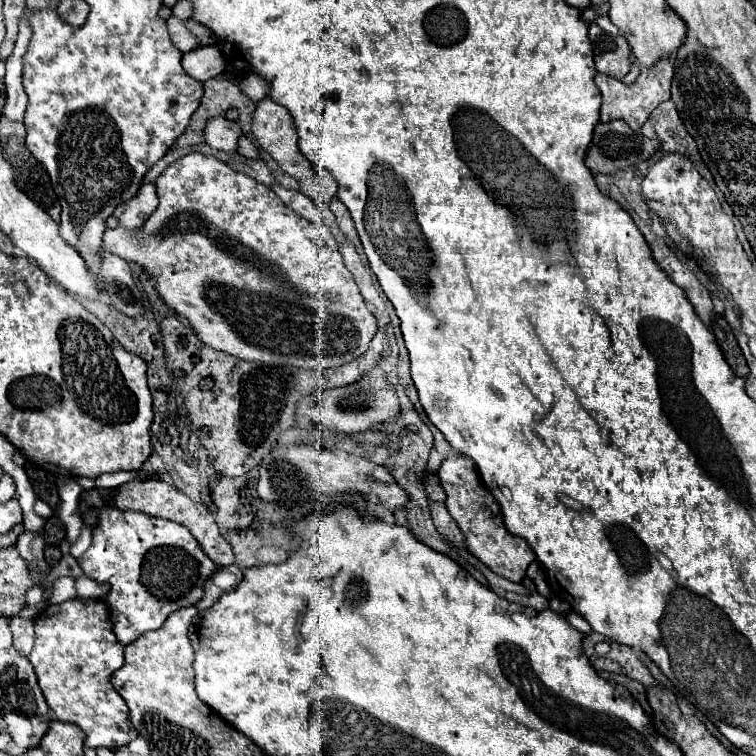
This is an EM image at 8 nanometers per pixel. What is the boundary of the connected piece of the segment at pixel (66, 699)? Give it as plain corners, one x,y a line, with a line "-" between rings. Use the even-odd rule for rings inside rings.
71,599
47,607
35,619
35,647
29,661
55,719
73,723
85,733
87,747
119,749
137,737
129,723
129,709
111,685
111,673
123,665
123,649
109,623
109,609
101,599

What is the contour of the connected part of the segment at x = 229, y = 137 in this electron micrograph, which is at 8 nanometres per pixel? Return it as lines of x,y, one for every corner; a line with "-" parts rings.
217,117
211,119
209,125
205,125
205,143
217,151
235,153
239,137
241,137
241,127
235,121

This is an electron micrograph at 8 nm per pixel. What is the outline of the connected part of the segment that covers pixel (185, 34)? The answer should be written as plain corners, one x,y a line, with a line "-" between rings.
169,17
167,27
169,27
169,33
171,33
171,41
177,45
177,49
181,53
187,53
187,51
199,47
199,39
185,27
185,23
181,19

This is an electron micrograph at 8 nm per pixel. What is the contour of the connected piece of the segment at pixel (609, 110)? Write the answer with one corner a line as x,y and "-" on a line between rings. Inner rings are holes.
669,59
659,61
651,69
641,69
641,75
631,85
625,85
623,81
619,81
615,77
597,73
595,75
595,85
599,87
601,97
603,97
603,103
601,103
601,121
603,123
609,123
609,121
615,121
615,119
623,119
633,131
639,131
645,125
645,121
649,119
651,111
659,103
663,103
663,101
669,99
671,79
673,79
673,67
671,67

